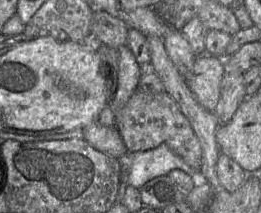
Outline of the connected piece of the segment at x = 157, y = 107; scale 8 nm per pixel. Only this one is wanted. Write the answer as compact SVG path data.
M135 91L126 105L117 114L115 126L119 130L129 153L144 152L165 144L194 171L201 172L201 144L189 120L167 92L153 94Z

